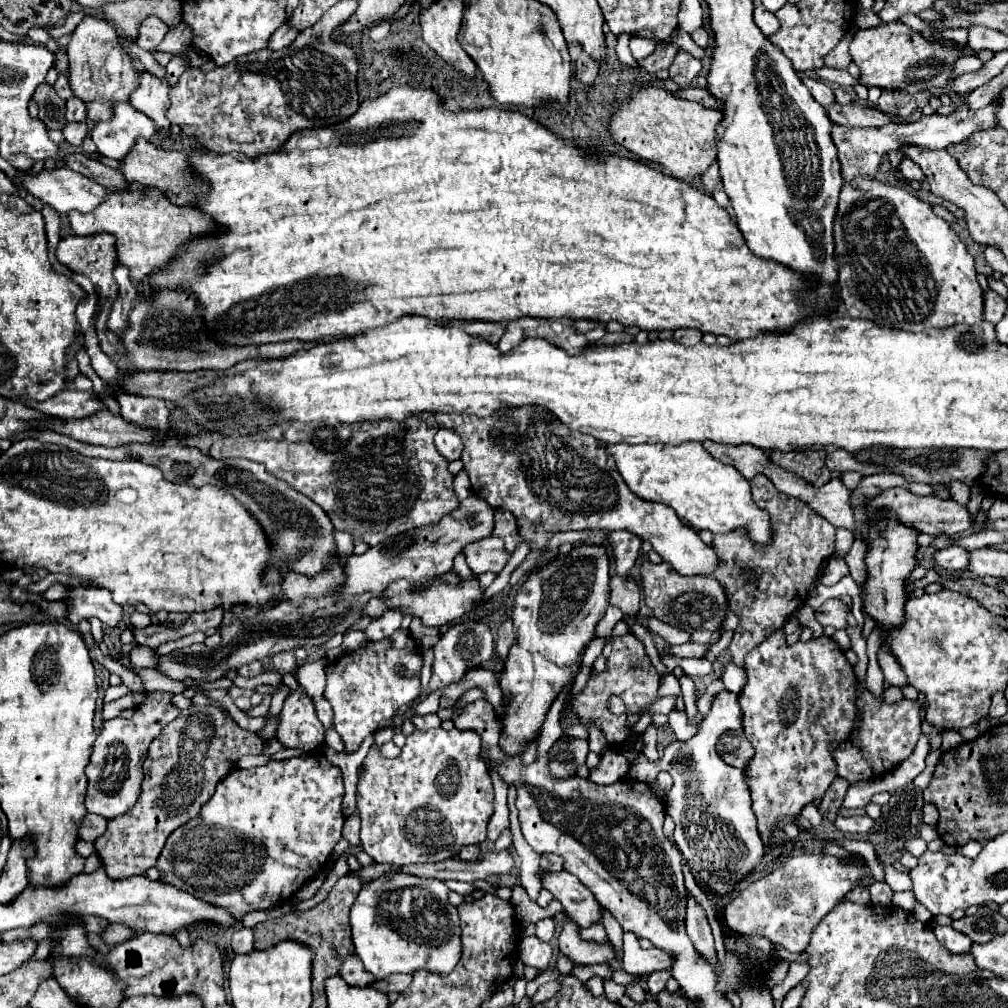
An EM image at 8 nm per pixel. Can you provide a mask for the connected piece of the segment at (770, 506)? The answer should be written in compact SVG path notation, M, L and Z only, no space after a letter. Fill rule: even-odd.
M756 474L756 478L750 480L750 486L752 486L752 500L770 514L770 526L772 526L772 540L768 544L756 544L748 538L746 530L730 530L730 532L724 532L724 534L716 534L714 536L714 546L716 546L716 552L720 554L720 570L716 570L716 580L722 582L722 586L726 588L728 592L728 604L730 604L730 610L736 612L736 616L740 618L740 624L738 628L734 630L734 638L730 642L730 654L732 654L732 660L738 664L738 666L744 666L744 656L746 652L750 652L754 646L758 646L768 634L772 634L776 628L782 628L784 622L788 620L790 614L794 614L800 606L806 604L806 598L808 598L808 592L810 588L814 586L814 582L818 580L820 576L820 570L822 570L822 564L834 554L834 526L820 514L816 514L808 502L802 502L798 498L792 498L788 494L782 494L780 490L776 490L772 486L772 480L770 478L764 478L764 474ZM744 570L750 570L752 574L758 576L758 584L744 584L742 586L742 572Z

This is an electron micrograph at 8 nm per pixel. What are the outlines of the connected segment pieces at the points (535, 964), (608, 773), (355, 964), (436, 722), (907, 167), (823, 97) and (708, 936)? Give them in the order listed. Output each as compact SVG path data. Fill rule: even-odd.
M524 936L518 944L518 956L524 966L546 970L552 958L552 946L548 942L538 940L536 936Z
M608 748L600 760L600 764L590 770L590 780L596 782L596 784L612 784L620 778L624 778L628 774L628 762L626 758L614 750L614 748Z
M350 954L350 956L344 960L344 964L342 964L342 968L340 968L340 976L342 976L348 984L358 986L358 988L368 988L368 986L372 986L372 984L376 982L376 980L372 978L372 974L368 974L368 972L364 970L364 966L362 966L360 958L356 958L356 954Z
M426 714L426 716L414 716L412 718L414 726L420 728L420 730L430 730L430 728L438 728L442 724L440 716L438 714Z
M906 158L906 160L902 160L902 164L900 164L900 172L904 174L904 178L908 180L908 182L912 182L912 180L916 180L916 182L924 182L924 174L922 174L922 170L916 166L916 162L912 162L910 158Z
M802 76L802 82L806 84L806 88L808 88L810 94L814 96L814 100L820 102L824 108L828 108L828 106L832 106L832 102L836 102L832 88L826 86L824 82L814 80L814 78L808 78L808 76Z
M688 892L688 902L686 902L686 934L690 936L692 944L696 950L704 956L708 956L714 962L714 938L712 938L712 928L706 918L704 908L698 904L698 900Z

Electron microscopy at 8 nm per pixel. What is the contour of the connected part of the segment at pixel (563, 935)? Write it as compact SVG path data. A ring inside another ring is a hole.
M566 914L558 940L562 954L566 954L574 964L612 964L618 956L610 940L604 942L604 946L596 946L596 942L584 942L580 938L580 926L576 926L572 918L566 918Z

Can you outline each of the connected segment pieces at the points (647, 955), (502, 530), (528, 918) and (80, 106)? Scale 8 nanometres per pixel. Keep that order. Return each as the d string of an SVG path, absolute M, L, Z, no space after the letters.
M624 932L624 970L630 974L650 974L656 970L672 970L672 956L666 950L642 950L636 934Z
M496 510L494 512L494 522L496 522L496 526L494 526L492 534L498 536L504 542L508 554L512 554L518 548L518 544L522 542L520 534L518 534L516 518L510 512L506 512L506 510Z
M520 885L512 887L511 902L517 920L523 923L535 924L539 920L553 917L555 913L563 911L562 905L556 899L553 899L546 908L538 907L538 904L530 900L525 889Z
M74 96L66 100L66 120L72 122L72 120L86 120L86 106L84 102L76 100Z

